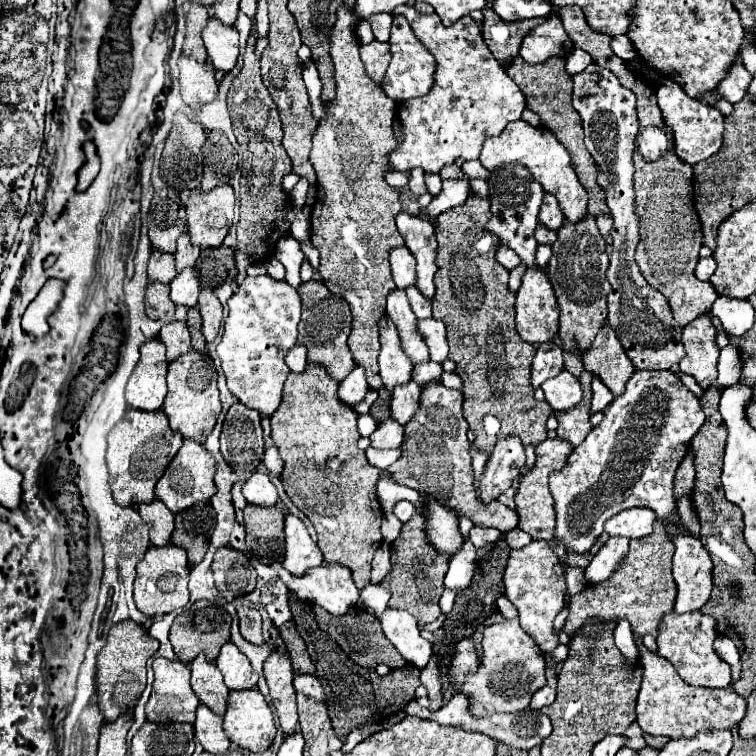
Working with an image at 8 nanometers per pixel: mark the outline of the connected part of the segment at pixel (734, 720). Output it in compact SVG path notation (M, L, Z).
M639 636L634 641L640 653L644 670L642 688L636 702L636 722L646 734L666 736L670 740L692 738L704 730L732 730L746 714L746 700L738 696L732 688L696 688L684 684L678 670L662 656L646 650Z

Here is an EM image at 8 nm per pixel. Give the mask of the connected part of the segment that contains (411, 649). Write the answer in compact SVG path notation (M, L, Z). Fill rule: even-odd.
M386 608L384 614L380 616L380 622L386 638L396 646L396 650L404 656L404 660L424 670L424 666L432 656L432 642L420 636L416 618L406 610Z

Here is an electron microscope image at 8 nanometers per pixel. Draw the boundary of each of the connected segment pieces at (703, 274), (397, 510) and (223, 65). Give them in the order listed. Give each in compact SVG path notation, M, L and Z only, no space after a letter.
M710 256L710 258L700 258L698 266L696 266L696 278L700 280L710 280L710 276L714 274L716 270L716 260Z
M402 500L402 502L398 502L398 504L394 506L394 514L396 514L398 520L402 520L402 522L408 522L414 512L416 512L416 506L414 506L412 502L408 502L408 500Z
M210 18L202 38L212 66L228 74L238 58L238 30L234 26L224 26L218 18Z

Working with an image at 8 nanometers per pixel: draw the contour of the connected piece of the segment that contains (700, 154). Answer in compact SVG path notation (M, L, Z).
M664 80L660 82L658 90L658 106L662 110L664 122L674 130L674 152L688 164L696 164L712 156L722 146L722 132L724 132L724 116L720 110L702 104L696 98L690 98L676 82Z

